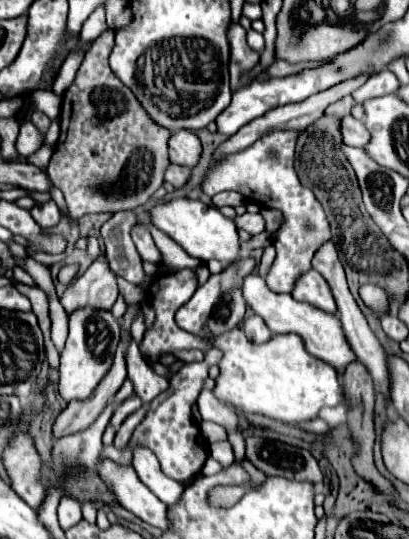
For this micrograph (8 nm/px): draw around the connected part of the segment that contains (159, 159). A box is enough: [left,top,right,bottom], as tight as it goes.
[47,30,171,218]

